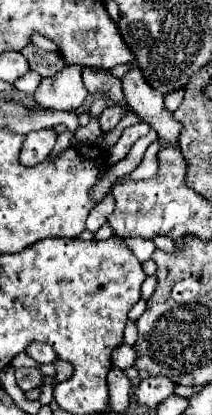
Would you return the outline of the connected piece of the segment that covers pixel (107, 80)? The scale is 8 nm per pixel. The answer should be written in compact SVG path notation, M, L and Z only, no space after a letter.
M83 68L83 84L89 90L89 94L103 94L111 102L125 106L129 112L129 106L123 98L123 92L121 92L121 80L119 78L115 78L111 74L103 74L103 72L93 72L91 68Z

